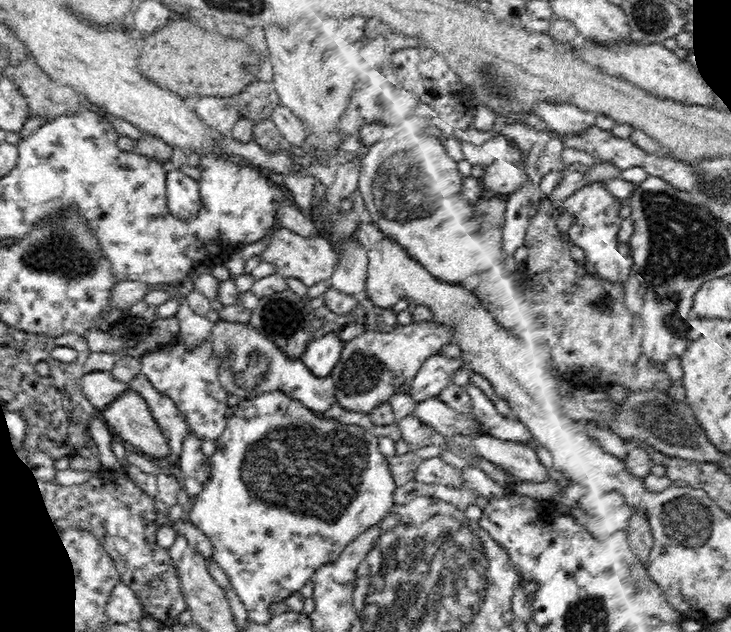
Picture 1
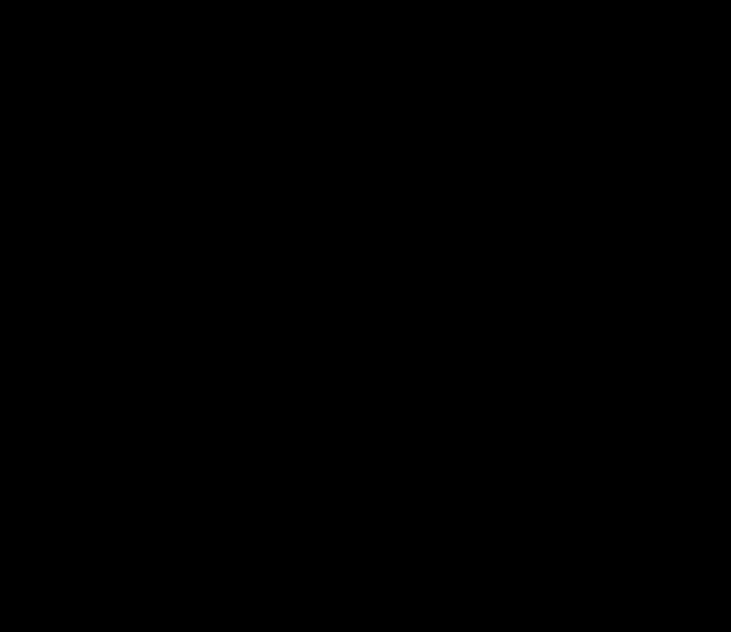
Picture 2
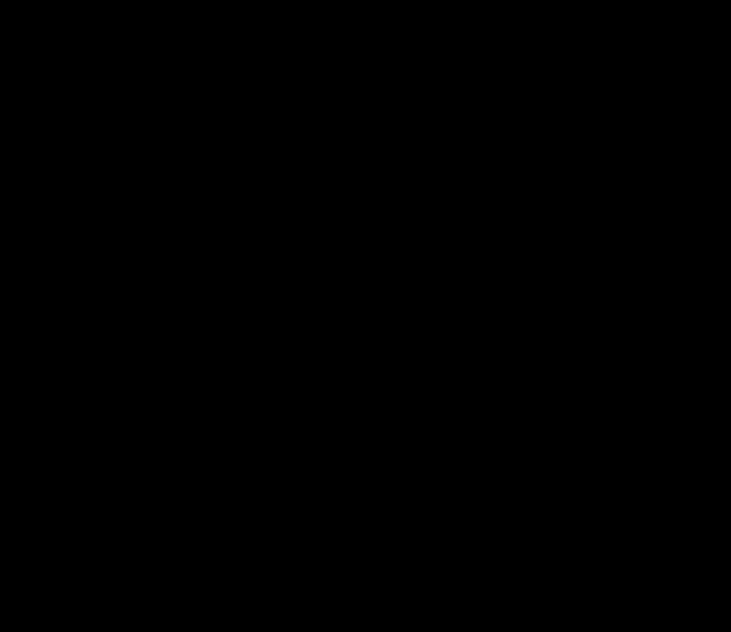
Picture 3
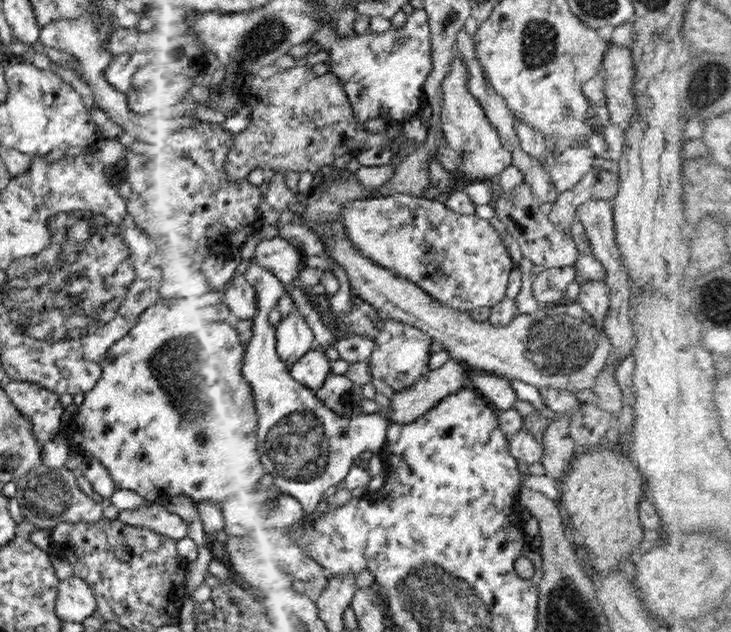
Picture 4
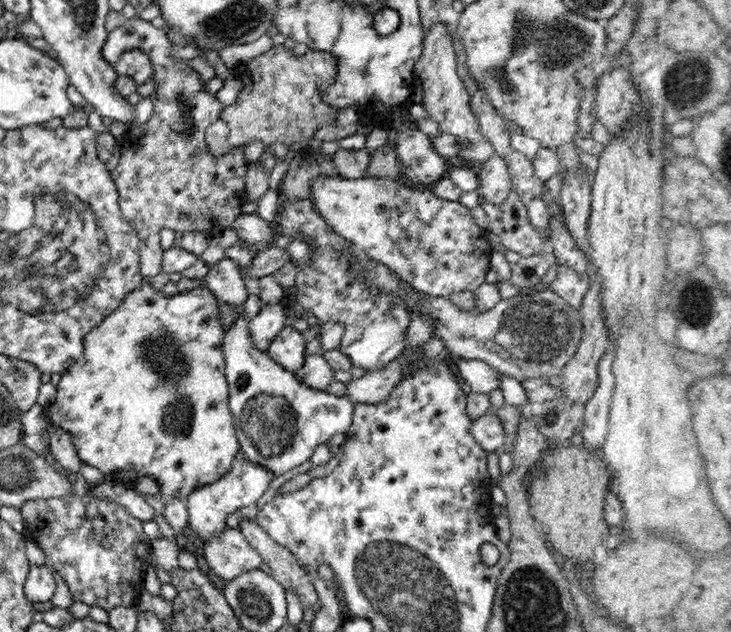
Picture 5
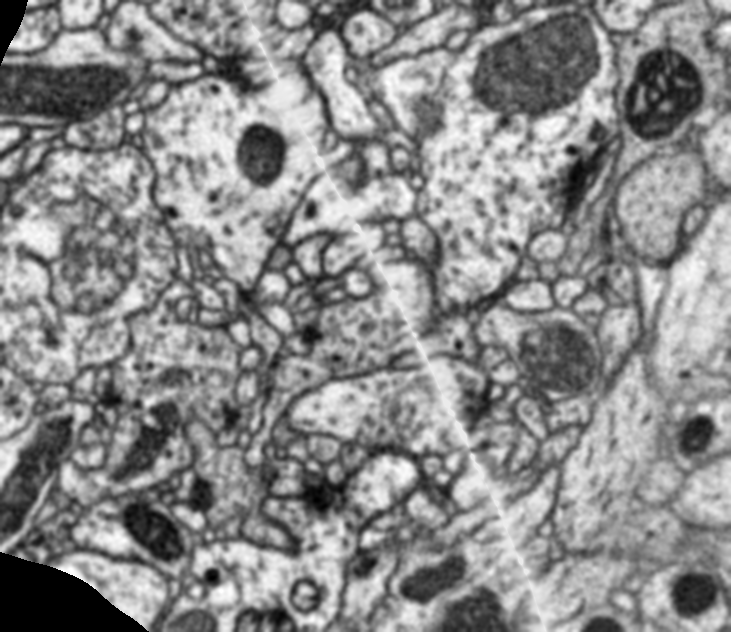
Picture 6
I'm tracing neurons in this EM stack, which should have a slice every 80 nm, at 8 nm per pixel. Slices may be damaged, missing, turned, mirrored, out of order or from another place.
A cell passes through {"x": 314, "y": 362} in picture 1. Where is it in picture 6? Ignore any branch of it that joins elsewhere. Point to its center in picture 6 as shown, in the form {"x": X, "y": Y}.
{"x": 338, "y": 253}

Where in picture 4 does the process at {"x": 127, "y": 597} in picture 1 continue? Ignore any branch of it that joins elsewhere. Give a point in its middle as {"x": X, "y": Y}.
{"x": 74, "y": 602}

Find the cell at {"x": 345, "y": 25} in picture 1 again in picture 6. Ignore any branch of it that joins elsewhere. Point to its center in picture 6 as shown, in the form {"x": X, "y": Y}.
{"x": 575, "y": 410}

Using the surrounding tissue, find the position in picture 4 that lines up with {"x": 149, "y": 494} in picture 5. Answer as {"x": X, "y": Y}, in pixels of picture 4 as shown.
{"x": 181, "y": 512}

